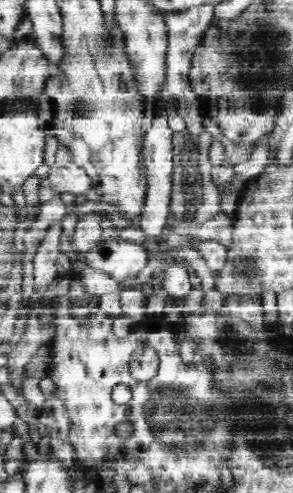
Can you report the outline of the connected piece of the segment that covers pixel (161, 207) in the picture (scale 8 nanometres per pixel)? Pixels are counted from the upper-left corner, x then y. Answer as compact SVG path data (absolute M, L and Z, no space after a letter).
M165 106L161 108L161 114L146 132L143 138L144 162L146 164L145 179L147 180L147 191L143 198L141 208L142 224L140 228L148 236L158 236L164 230L166 220L170 218L170 200L172 200L172 176L174 176L174 148L172 147L172 134L168 127Z

